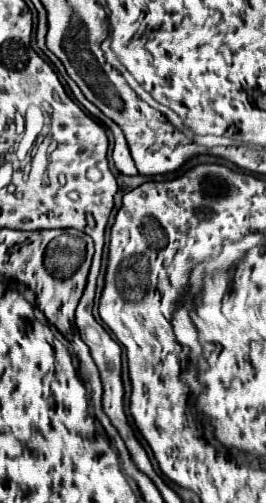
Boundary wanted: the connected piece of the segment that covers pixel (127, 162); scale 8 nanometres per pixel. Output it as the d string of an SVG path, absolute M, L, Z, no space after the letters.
M99 114L97 116L103 124L107 124L109 126L109 130L113 132L113 138L115 138L115 146L113 146L113 162L115 162L115 168L121 172L121 174L125 174L125 176L137 176L139 172L137 172L137 168L135 168L135 162L133 162L133 158L131 158L131 154L129 154L129 148L127 148L127 142L125 142L125 136L123 136L123 132L119 130L119 126L115 124L115 122L111 122L107 116L103 116L103 114Z

